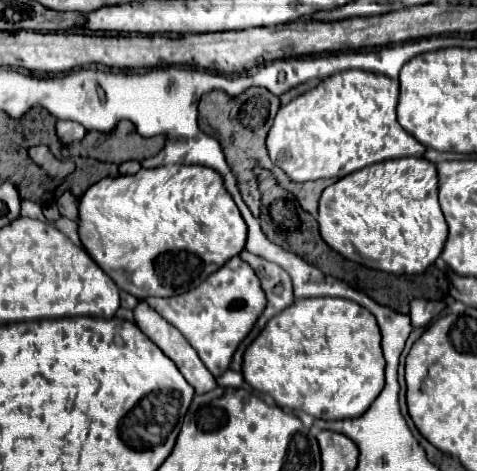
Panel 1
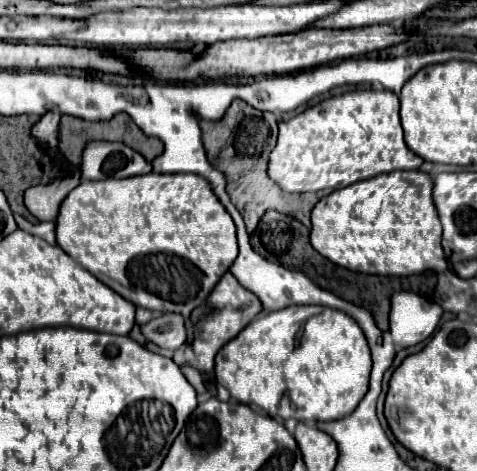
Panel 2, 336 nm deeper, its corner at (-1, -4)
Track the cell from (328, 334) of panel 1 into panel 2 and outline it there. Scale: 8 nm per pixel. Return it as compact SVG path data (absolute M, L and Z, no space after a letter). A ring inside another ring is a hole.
M292 305L256 317L236 339L228 341L218 353L214 363L216 383L230 391L230 397L244 405L256 405L274 419L298 421L332 421L350 415L368 391L372 359L368 341L358 323L338 311L320 305Z

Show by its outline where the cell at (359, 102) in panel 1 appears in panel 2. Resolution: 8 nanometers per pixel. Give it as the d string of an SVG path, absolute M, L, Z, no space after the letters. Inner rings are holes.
M350 91L340 97L330 97L304 113L282 121L278 143L270 153L270 179L288 193L306 193L320 189L342 189L356 181L364 181L390 171L412 171L422 165L422 159L412 153L402 137L398 95L392 91Z

